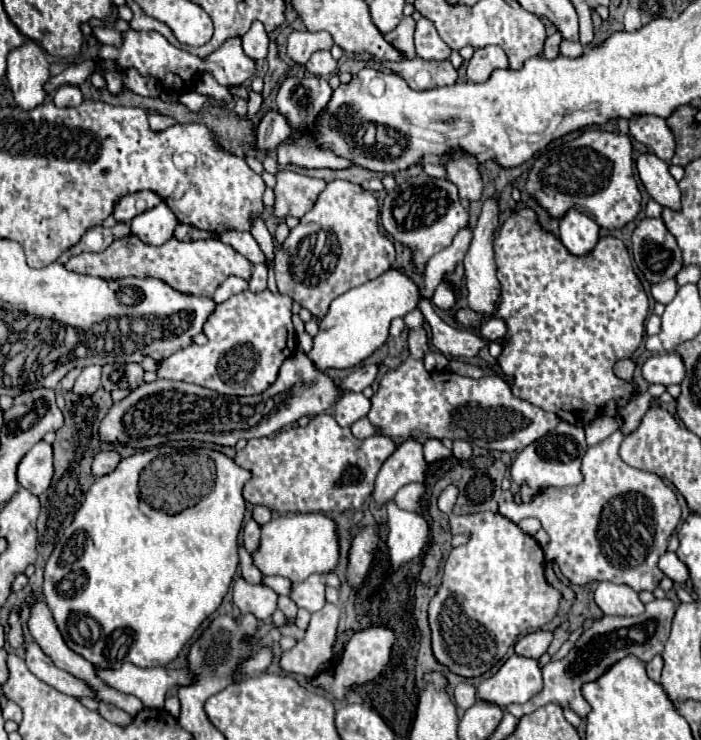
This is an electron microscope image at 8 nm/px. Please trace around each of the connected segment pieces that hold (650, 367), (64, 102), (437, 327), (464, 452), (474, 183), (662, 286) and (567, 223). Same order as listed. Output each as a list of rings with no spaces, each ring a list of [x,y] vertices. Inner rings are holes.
[[[665,352],[665,354],[655,354],[643,364],[643,378],[649,384],[681,384],[685,374],[683,358],[675,352]]]
[[[61,86],[55,96],[53,96],[53,104],[63,108],[63,106],[79,106],[83,102],[83,96],[79,92],[77,86]]]
[[[419,300],[419,310],[423,312],[425,320],[431,326],[431,344],[435,350],[439,350],[445,356],[453,356],[453,358],[461,358],[461,356],[475,356],[479,352],[481,346],[487,344],[485,338],[477,338],[475,334],[471,334],[469,330],[457,330],[453,326],[449,326],[447,322],[443,322],[435,310],[433,304],[429,300]]]
[[[455,440],[453,442],[453,456],[459,460],[469,460],[473,454],[473,448],[467,440]]]
[[[449,156],[447,164],[449,180],[459,188],[463,200],[479,200],[481,196],[481,176],[477,170],[477,158],[473,156]]]
[[[669,278],[667,282],[659,282],[651,288],[651,296],[661,302],[661,304],[669,304],[673,300],[673,296],[677,294],[677,282],[675,278]]]
[[[567,210],[559,220],[559,238],[571,254],[583,256],[597,244],[599,226],[593,218],[579,214],[579,210]]]

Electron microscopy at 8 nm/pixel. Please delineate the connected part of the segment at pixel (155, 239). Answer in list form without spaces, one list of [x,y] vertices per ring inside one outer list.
[[[161,202],[159,206],[135,216],[131,220],[131,232],[145,244],[161,246],[173,238],[177,224],[179,220],[175,218],[175,212],[165,202]]]

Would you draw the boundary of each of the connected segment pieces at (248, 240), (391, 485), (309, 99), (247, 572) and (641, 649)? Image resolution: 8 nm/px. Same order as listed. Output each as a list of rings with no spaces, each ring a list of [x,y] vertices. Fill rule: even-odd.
[[[227,230],[219,236],[221,242],[233,246],[239,254],[243,254],[249,262],[253,264],[265,264],[265,256],[259,248],[259,244],[255,242],[255,238],[251,236],[251,232],[241,232],[241,230]]]
[[[413,438],[403,440],[383,462],[377,474],[373,490],[377,506],[383,506],[387,500],[391,500],[401,486],[409,482],[423,482],[425,466],[427,462],[423,458],[423,444]]]
[[[287,76],[277,90],[279,112],[297,128],[309,126],[331,98],[331,86],[319,76]]]
[[[243,546],[239,548],[239,564],[241,564],[241,574],[243,574],[243,578],[245,578],[247,582],[251,582],[251,584],[259,584],[259,582],[261,582],[261,572],[259,572],[259,568],[253,564],[251,554],[249,554]]]
[[[663,598],[663,600],[653,600],[645,604],[645,612],[639,616],[625,616],[625,618],[603,616],[603,620],[595,622],[587,632],[583,632],[583,636],[577,640],[575,648],[567,654],[567,658],[549,662],[543,668],[543,690],[539,694],[535,694],[525,704],[511,704],[505,710],[511,712],[515,718],[523,718],[535,712],[537,708],[553,702],[559,706],[567,706],[575,710],[581,718],[585,718],[589,712],[589,704],[581,696],[581,684],[589,680],[597,680],[611,664],[615,664],[627,654],[635,654],[641,662],[649,662],[655,654],[661,654],[663,644],[671,632],[675,610],[677,606],[669,598]]]

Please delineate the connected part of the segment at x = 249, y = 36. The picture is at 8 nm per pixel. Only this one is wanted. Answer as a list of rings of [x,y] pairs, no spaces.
[[[253,22],[251,30],[241,38],[243,40],[243,50],[249,58],[263,60],[267,58],[267,48],[269,48],[269,36],[263,28],[261,22]]]

